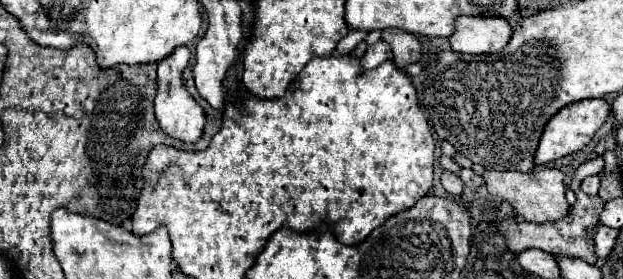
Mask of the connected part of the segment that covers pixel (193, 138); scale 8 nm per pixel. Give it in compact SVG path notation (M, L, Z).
M181 46L181 48L175 48L165 60L161 60L157 64L157 82L159 82L159 88L157 88L157 96L155 96L155 116L161 124L161 128L173 136L175 140L181 140L185 144L197 144L203 136L203 130L205 130L205 124L207 124L207 116L203 112L203 108L195 102L195 98L185 90L183 82L181 82L181 72L187 68L189 64L189 58L191 58L191 52L187 46Z

